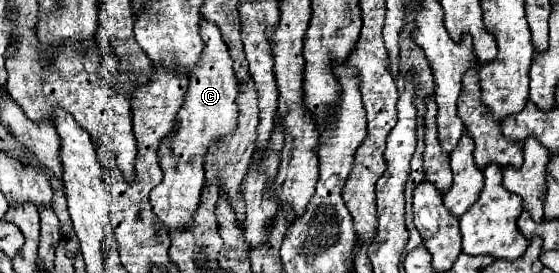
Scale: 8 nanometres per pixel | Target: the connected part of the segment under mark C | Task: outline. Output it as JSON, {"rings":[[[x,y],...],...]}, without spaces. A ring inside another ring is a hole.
{"rings":[[[203,20],[201,36],[205,48],[203,56],[199,58],[199,68],[195,68],[195,72],[189,76],[187,96],[181,112],[177,112],[173,132],[169,132],[159,144],[159,166],[163,170],[163,180],[151,190],[149,196],[153,214],[169,230],[191,224],[191,218],[199,206],[201,188],[205,186],[203,156],[211,144],[215,144],[221,136],[229,136],[237,126],[237,78],[227,44],[223,42],[217,24],[211,24],[211,20]]]}

